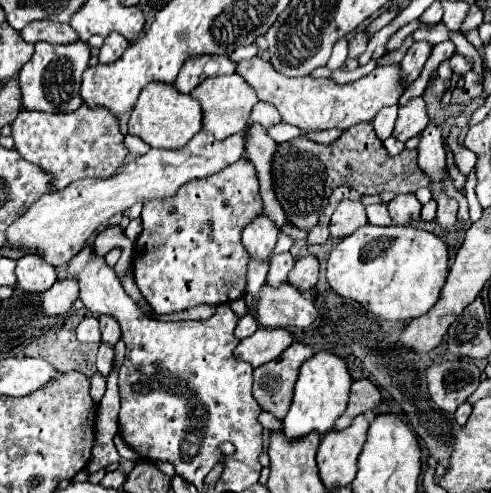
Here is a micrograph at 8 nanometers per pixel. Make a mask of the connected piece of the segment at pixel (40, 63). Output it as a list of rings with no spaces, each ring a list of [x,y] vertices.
[[[75,41],[69,45],[51,45],[51,43],[35,43],[35,53],[29,63],[19,71],[19,85],[23,95],[23,107],[35,111],[49,113],[71,113],[75,111],[83,99],[79,95],[81,75],[87,67],[91,53],[85,41]]]

